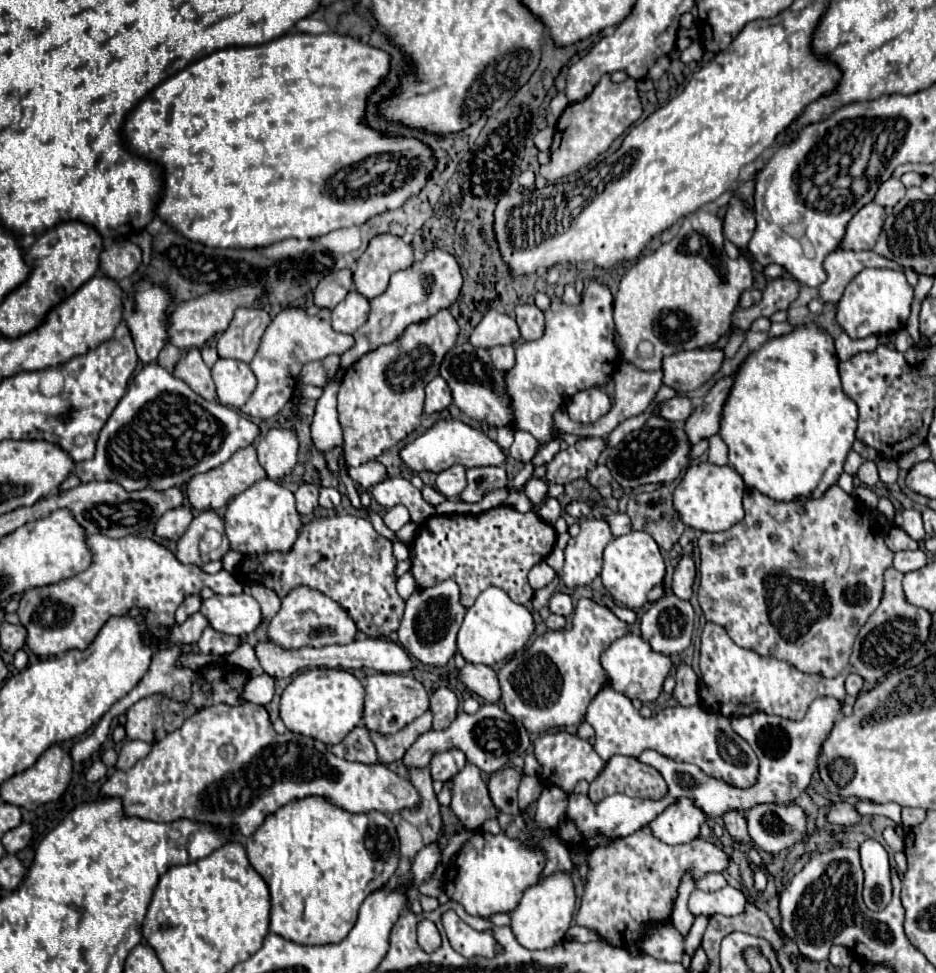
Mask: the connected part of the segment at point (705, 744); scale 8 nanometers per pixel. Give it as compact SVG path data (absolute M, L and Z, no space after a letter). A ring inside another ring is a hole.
M605 686L589 704L585 720L595 728L595 752L605 762L615 754L637 758L643 750L651 748L669 756L671 760L695 764L705 774L711 774L711 778L719 778L735 788L753 786L755 778L759 776L759 760L751 746L739 738L739 734L735 734L731 728L731 718L723 718L723 714L707 714L707 710L703 710L699 704L689 708L673 706L651 718L643 718L625 694Z

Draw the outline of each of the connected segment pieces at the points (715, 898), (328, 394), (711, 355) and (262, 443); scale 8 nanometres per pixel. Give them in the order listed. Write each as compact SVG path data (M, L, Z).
M725 886L717 892L693 890L693 894L689 898L689 910L693 916L699 916L699 914L735 916L745 910L745 904L747 904L747 898L745 898L743 890L737 890L733 886Z
M327 384L323 390L323 396L317 400L313 422L311 422L311 440L313 446L327 454L333 448L343 446L343 430L337 420L337 388L339 384Z
M691 350L663 358L663 384L685 394L703 386L723 364L723 350Z
M271 428L267 436L257 442L259 464L265 468L271 480L287 476L297 462L297 434L289 428Z

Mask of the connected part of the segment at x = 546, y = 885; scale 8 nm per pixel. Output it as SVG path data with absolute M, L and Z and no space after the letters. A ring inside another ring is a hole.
M567 872L551 874L539 880L535 886L527 888L519 906L511 912L511 930L521 946L529 950L551 948L559 940L563 940L575 912L575 886L573 878Z

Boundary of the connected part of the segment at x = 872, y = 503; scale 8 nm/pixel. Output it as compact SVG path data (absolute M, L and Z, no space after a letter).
M867 486L855 488L855 498L857 498L861 504L865 504L867 508L877 508L877 494L875 494L871 488L867 488Z

